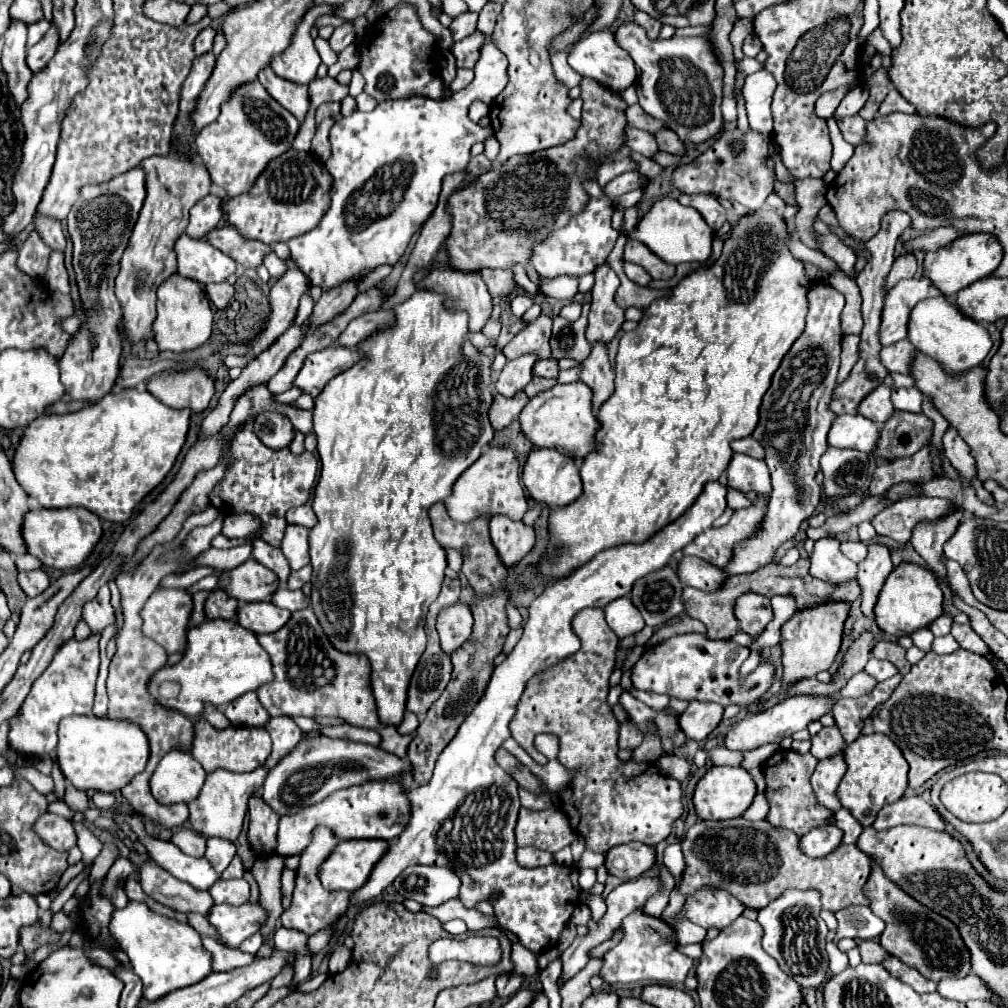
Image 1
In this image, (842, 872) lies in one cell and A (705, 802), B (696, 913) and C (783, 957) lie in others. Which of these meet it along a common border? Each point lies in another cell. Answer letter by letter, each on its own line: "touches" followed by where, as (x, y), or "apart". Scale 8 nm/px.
A: touches (720, 819)
B: touches (723, 889)
C: touches (795, 889)

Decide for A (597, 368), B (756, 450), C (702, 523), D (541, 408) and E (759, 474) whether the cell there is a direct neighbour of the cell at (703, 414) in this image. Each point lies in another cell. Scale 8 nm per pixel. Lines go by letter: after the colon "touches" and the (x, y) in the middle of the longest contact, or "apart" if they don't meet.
A: touches (613, 390)
B: touches (736, 439)
C: touches (643, 540)
D: touches (593, 436)
E: touches (728, 461)

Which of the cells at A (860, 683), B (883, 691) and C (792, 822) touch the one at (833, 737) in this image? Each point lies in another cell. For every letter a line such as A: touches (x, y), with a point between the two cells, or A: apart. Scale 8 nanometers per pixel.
A: apart
B: touches (841, 734)
C: touches (814, 756)

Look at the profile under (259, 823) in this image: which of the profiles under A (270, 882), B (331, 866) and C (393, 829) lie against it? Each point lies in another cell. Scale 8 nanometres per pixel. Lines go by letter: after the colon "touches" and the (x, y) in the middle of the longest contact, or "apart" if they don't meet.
A: touches (265, 854)
B: apart
C: touches (275, 834)

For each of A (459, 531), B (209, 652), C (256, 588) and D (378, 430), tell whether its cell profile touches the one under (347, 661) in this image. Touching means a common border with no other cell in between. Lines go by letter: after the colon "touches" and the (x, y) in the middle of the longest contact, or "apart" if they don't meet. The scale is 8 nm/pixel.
A: touches (408, 745)
B: touches (269, 661)
C: apart
D: touches (353, 654)

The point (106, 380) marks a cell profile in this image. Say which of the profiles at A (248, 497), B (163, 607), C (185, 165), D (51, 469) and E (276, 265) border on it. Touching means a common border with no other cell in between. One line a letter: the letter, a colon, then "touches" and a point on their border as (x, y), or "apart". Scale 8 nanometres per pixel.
A: apart
B: apart
C: touches (123, 252)
D: touches (102, 397)
E: apart

